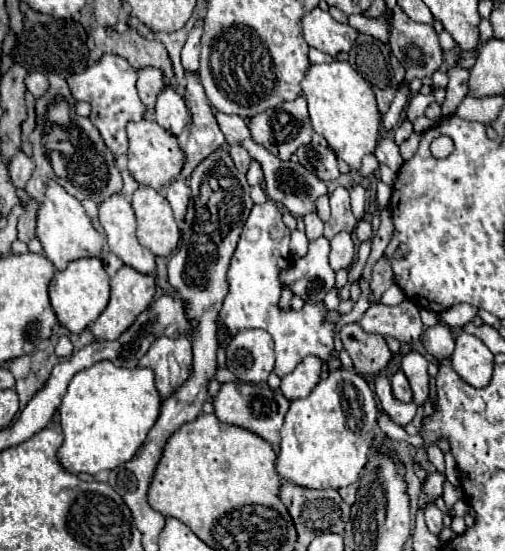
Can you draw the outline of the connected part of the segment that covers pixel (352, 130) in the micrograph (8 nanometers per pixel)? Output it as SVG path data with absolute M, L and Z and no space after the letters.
M332 61L310 65L302 79L302 93L308 101L312 129L328 141L336 157L346 161L352 169L360 169L362 157L374 151L380 137L380 111L370 83L348 61Z

